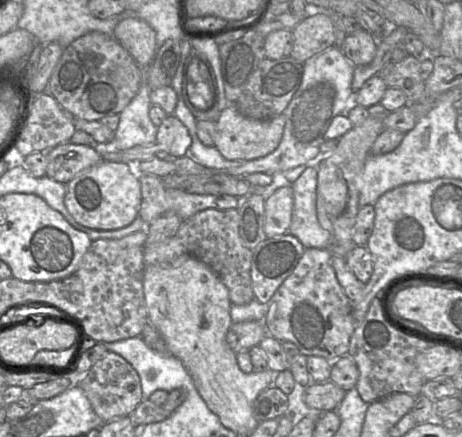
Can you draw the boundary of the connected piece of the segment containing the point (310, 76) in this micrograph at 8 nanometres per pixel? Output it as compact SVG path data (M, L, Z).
M336 46L311 57L303 63L301 84L282 113L285 118L283 136L278 147L270 154L244 162L241 166L223 169L228 175L244 177L253 173L273 175L293 169L314 159L325 141L324 134L333 118L345 113L352 104L352 79L355 66Z

